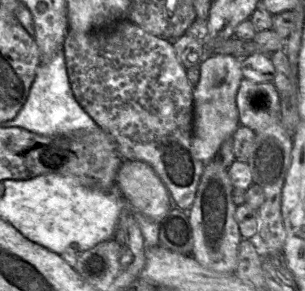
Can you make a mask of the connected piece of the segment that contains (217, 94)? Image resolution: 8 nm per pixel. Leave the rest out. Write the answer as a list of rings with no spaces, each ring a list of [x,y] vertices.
[[[225,54],[206,56],[199,65],[200,79],[193,88],[193,131],[191,148],[196,158],[204,164],[217,155],[222,143],[231,137],[239,127],[236,96],[244,79],[241,60]]]

